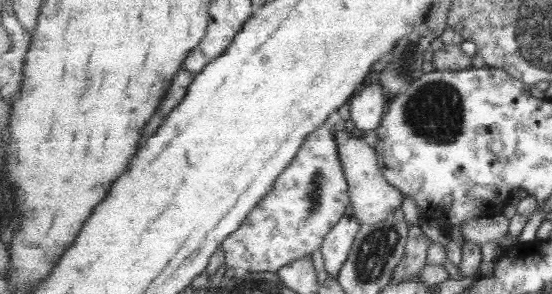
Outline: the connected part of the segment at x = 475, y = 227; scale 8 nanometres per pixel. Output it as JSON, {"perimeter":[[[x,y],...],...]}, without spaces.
{"perimeter":[[[503,214],[470,219],[463,223],[463,227],[461,227],[464,239],[476,243],[479,246],[485,245],[489,241],[499,243],[500,239],[509,233],[509,231],[510,219],[507,219]]]}

